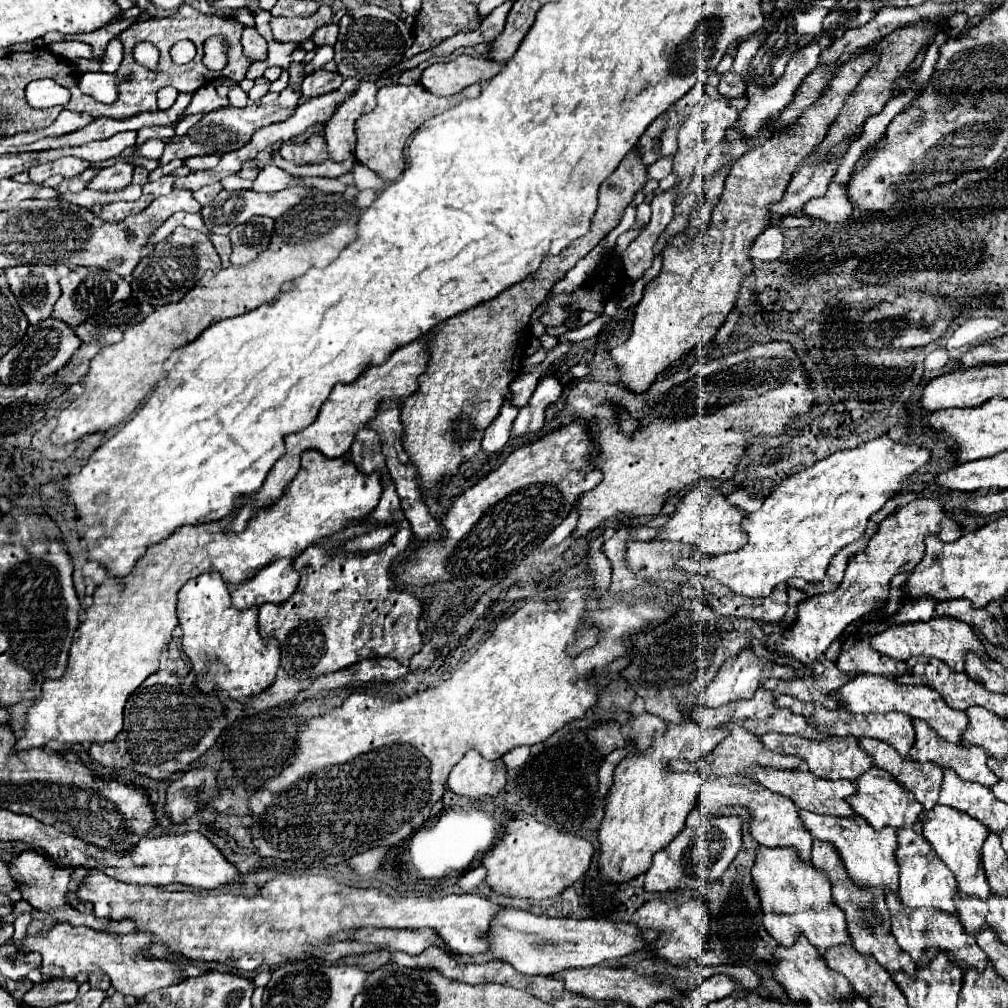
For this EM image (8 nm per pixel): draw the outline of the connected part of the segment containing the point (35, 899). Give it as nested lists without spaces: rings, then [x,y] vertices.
[[[22,851],[22,855],[16,855],[12,861],[10,861],[10,875],[12,879],[18,883],[18,889],[22,893],[22,899],[28,901],[34,909],[38,911],[46,911],[46,913],[52,913],[52,917],[56,921],[66,921],[70,925],[86,925],[86,927],[92,927],[92,929],[98,929],[98,931],[104,931],[108,921],[106,919],[96,919],[94,915],[84,915],[80,911],[76,911],[74,907],[70,907],[66,903],[66,893],[68,893],[68,883],[70,883],[70,873],[66,869],[60,869],[56,867],[56,863],[52,863],[50,859],[46,859],[44,855],[36,853],[36,851]]]

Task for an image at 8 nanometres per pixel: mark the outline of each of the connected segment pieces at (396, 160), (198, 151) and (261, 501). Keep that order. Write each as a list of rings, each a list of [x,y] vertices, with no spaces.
[[[384,83],[378,89],[378,105],[372,113],[362,115],[356,121],[356,151],[354,157],[360,165],[372,169],[380,179],[386,183],[396,181],[404,171],[404,145],[406,139],[430,117],[444,113],[446,109],[458,105],[462,99],[478,97],[480,85],[470,85],[462,93],[454,97],[436,97],[428,89],[424,89],[420,83],[416,85],[400,85],[400,83]]]
[[[288,85],[280,93],[280,97],[276,101],[272,101],[270,105],[256,105],[254,103],[254,105],[248,105],[244,109],[230,106],[208,113],[180,141],[166,143],[164,155],[160,159],[160,165],[170,163],[172,159],[188,159],[188,157],[196,157],[196,155],[224,155],[224,153],[236,151],[236,149],[244,147],[246,143],[250,143],[250,139],[252,139],[256,129],[268,127],[272,123],[286,121],[290,115],[294,115],[294,109],[298,107],[300,99],[302,99],[302,89]]]
[[[430,335],[414,339],[412,343],[402,345],[400,349],[396,349],[394,353],[390,353],[390,357],[382,365],[374,365],[374,367],[368,367],[366,371],[362,371],[360,373],[362,377],[354,379],[352,383],[338,383],[332,389],[332,393],[326,399],[326,403],[322,405],[318,419],[310,427],[306,427],[304,431],[288,435],[284,439],[286,441],[286,455],[272,467],[272,473],[266,477],[262,489],[256,493],[256,497],[252,499],[252,503],[246,505],[246,507],[242,507],[238,511],[238,515],[230,523],[230,531],[236,531],[236,533],[244,531],[248,519],[252,517],[252,513],[256,509],[266,507],[266,505],[278,501],[278,497],[282,495],[284,487],[296,477],[296,473],[300,469],[300,455],[306,449],[318,449],[318,451],[322,451],[330,459],[344,455],[352,447],[354,435],[358,433],[358,429],[362,429],[364,425],[368,425],[378,415],[378,409],[380,409],[380,405],[384,401],[394,401],[394,403],[400,405],[406,397],[410,397],[412,393],[416,393],[416,389],[418,389],[418,377],[426,371],[426,365],[430,361],[428,341],[430,341]]]

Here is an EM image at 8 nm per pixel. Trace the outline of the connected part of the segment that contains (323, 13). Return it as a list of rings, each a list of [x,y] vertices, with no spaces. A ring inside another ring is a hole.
[[[322,5],[318,9],[318,13],[314,13],[312,17],[271,17],[270,27],[273,33],[273,39],[279,43],[304,43],[306,39],[310,39],[310,35],[330,23],[332,19],[332,9]]]

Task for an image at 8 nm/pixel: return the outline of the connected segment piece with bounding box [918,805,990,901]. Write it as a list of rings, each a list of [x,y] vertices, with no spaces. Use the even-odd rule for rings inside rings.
[[[934,805],[930,811],[922,811],[918,821],[922,823],[922,837],[932,845],[936,855],[954,873],[956,883],[958,883],[958,891],[986,901],[986,897],[990,897],[990,889],[988,889],[988,881],[984,877],[980,849],[982,849],[982,843],[988,835],[988,829],[978,819],[974,819],[958,809],[946,807],[946,805]]]

